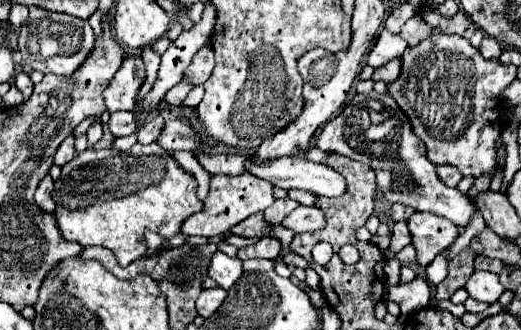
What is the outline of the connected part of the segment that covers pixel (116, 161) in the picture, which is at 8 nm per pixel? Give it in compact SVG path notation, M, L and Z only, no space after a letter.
M157 142L153 144L135 144L127 152L119 152L113 148L107 150L91 150L87 148L83 154L77 154L69 164L63 166L61 178L55 180L55 216L57 226L65 240L75 240L81 246L105 246L111 248L121 266L129 266L137 258L147 256L145 232L151 230L159 234L163 240L171 240L179 234L179 226L203 208L203 202L197 200L197 180L191 172L183 170L181 164L171 156L171 152L163 150Z

